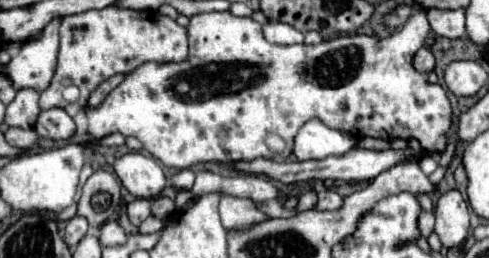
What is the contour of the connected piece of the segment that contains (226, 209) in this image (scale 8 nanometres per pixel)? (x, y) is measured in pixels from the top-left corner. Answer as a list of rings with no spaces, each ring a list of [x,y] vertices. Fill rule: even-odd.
[[[222,196],[220,200],[220,218],[222,226],[226,230],[250,230],[254,224],[260,224],[268,220],[268,214],[264,214],[258,204],[250,198],[236,198],[236,196]]]

